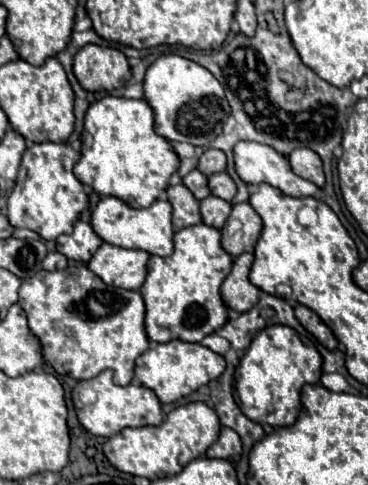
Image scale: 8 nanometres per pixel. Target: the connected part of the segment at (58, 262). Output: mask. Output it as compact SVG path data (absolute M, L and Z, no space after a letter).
M54 251L54 253L48 253L46 255L46 259L44 259L44 269L46 271L56 271L56 269L66 269L66 265L68 265L68 259L62 255L62 253L58 253L58 251Z

